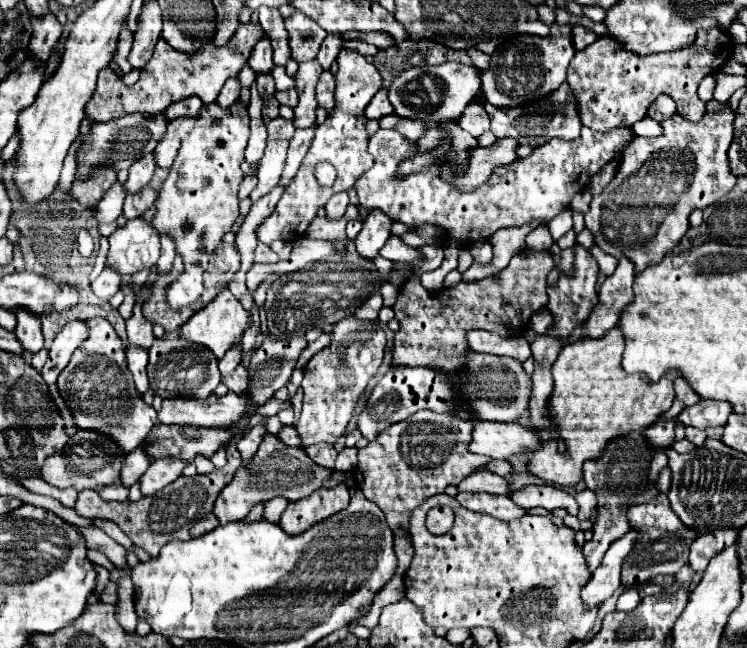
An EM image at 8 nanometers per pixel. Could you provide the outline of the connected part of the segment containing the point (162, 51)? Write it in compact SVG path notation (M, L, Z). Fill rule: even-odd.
M239 24L231 40L217 48L213 44L203 44L195 54L183 54L173 50L163 38L157 42L151 60L143 66L141 78L133 86L125 86L121 80L113 78L111 82L103 82L103 92L95 92L93 98L85 106L85 116L93 122L107 122L111 118L121 118L125 114L147 114L157 116L169 108L169 104L179 102L187 96L197 96L201 102L209 104L215 102L219 90L223 88L225 80L239 74L241 66L253 52L253 46L263 36L263 28L259 24ZM107 88L107 90L105 90Z

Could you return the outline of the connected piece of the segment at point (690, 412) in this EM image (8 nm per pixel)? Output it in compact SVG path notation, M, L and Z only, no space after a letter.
M699 400L695 406L685 408L677 420L681 420L685 426L695 426L695 428L715 428L715 426L725 426L727 418L731 414L731 406L727 402L705 402Z

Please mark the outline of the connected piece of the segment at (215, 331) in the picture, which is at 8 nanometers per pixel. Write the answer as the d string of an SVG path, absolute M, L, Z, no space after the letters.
M225 288L221 294L215 296L215 300L211 300L205 308L201 308L199 312L195 312L179 328L179 338L189 340L189 342L199 344L199 346L205 346L207 350L211 350L215 354L215 358L223 358L225 352L233 346L233 342L241 338L241 334L245 332L245 328L247 328L247 312L239 304L239 300L235 300L233 294L229 294L229 290Z

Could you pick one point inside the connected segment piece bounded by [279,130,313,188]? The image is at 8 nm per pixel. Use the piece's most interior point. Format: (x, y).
(300, 144)

